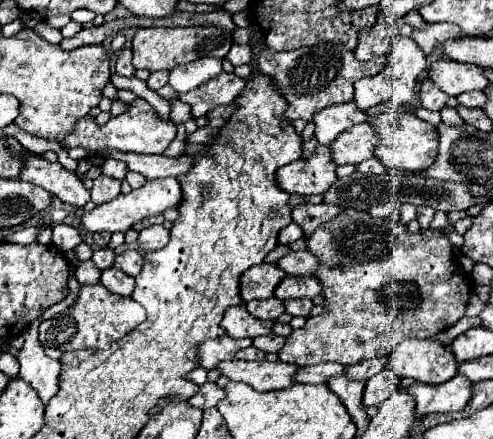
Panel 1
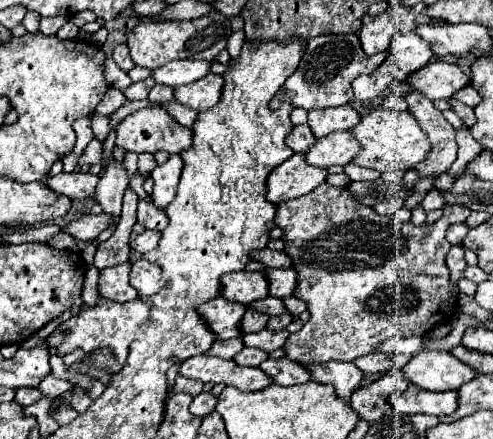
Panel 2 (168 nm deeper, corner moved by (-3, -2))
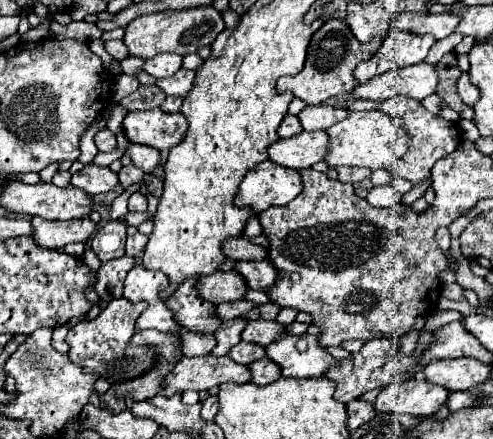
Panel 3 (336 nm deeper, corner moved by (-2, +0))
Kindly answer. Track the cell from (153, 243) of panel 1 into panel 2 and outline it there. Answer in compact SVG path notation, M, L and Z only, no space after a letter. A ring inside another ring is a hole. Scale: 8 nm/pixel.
M145 230L143 234L139 234L135 238L135 242L131 242L131 248L137 250L139 254L145 254L149 250L153 250L161 240L161 232L159 230Z

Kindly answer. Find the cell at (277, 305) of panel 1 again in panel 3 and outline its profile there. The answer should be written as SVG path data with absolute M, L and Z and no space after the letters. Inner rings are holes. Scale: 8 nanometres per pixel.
M242 318L222 322L220 328L214 332L214 336L216 336L216 346L212 348L210 354L212 354L212 356L224 356L224 354L228 354L230 348L240 342L242 326L246 326L246 320L242 320Z

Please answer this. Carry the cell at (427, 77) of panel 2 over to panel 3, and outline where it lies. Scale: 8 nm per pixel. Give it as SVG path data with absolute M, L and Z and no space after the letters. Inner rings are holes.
M418 64L398 70L388 70L376 78L370 78L364 84L358 84L350 94L356 100L382 102L394 96L408 96L414 100L424 100L436 92L436 70L432 64Z

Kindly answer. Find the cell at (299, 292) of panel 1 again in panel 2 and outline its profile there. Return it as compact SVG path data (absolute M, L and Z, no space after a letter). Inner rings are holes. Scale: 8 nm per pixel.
M267 268L267 278L271 280L271 296L275 298L287 298L293 296L297 288L297 272L293 268L283 270L283 268Z

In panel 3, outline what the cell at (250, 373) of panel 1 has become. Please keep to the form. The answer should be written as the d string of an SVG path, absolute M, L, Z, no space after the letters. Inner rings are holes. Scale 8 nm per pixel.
M196 356L196 358L180 358L176 366L166 374L162 382L164 396L182 394L186 390L210 390L212 386L220 386L224 382L250 382L250 372L246 366L236 364L228 356Z

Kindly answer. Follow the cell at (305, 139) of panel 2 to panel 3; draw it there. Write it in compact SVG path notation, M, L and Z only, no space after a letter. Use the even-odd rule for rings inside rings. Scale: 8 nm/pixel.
M286 114L286 118L282 120L280 128L278 128L278 136L280 138L290 138L294 134L302 132L302 126L300 126L300 120L298 116L292 116L292 114Z

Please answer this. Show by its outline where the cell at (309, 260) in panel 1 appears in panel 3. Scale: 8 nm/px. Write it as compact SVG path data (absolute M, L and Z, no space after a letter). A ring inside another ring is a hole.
M230 238L222 242L222 252L226 258L232 260L262 260L268 258L268 250L262 246L254 246L248 238Z

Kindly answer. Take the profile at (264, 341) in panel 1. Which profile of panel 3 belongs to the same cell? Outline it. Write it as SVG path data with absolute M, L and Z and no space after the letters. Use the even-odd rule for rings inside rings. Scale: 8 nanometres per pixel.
M248 320L246 328L242 330L242 340L244 342L252 342L252 344L260 344L260 346L268 346L278 334L284 332L284 326L278 324L276 320Z

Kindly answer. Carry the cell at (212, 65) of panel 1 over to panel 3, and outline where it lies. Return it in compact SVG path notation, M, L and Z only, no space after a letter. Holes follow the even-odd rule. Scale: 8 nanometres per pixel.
M156 54L148 60L144 60L142 70L154 78L166 78L166 76L174 74L180 66L182 66L182 56L178 56L178 54Z

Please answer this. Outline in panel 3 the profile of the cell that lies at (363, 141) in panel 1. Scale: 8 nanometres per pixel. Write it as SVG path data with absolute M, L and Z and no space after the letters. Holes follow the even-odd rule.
M300 132L292 138L280 138L268 146L268 160L292 170L310 168L326 156L328 138L324 132Z

